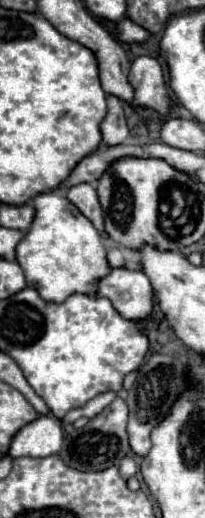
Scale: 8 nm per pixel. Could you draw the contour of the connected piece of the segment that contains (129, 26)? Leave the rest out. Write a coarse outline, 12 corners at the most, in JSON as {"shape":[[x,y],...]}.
{"shape":[[129,17],[119,21],[119,39],[125,43],[143,43],[149,31]]}

